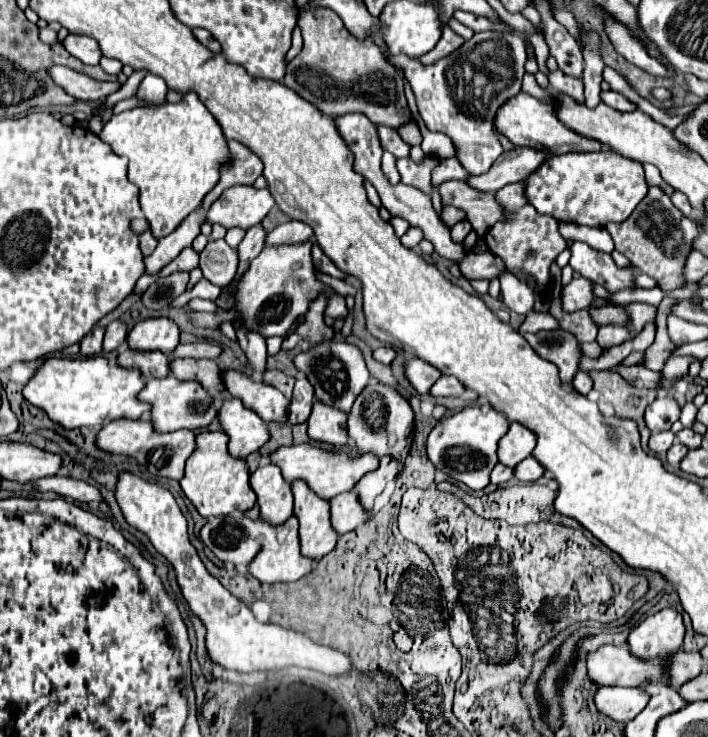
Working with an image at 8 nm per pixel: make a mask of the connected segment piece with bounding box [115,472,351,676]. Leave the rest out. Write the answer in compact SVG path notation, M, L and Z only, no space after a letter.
M121 472L117 480L115 496L125 514L125 520L137 530L145 532L153 542L155 550L161 552L173 564L177 572L177 582L181 586L181 592L191 612L197 614L207 628L207 652L213 662L221 664L227 670L237 670L237 672L257 672L257 670L299 666L299 668L311 668L335 676L351 670L351 660L345 654L327 646L319 646L301 632L293 632L277 624L257 622L251 608L247 608L241 600L237 600L227 588L223 588L223 584L217 578L213 578L207 572L205 564L197 556L197 550L189 542L187 520L181 514L169 490L151 484L133 472Z

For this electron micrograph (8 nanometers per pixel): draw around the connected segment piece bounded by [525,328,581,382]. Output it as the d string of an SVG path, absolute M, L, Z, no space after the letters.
M559 328L543 334L525 334L525 340L541 358L553 362L559 368L559 378L563 382L571 382L581 358L579 342L571 332Z

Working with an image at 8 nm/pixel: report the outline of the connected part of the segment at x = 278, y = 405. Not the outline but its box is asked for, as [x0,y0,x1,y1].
[221,370,289,422]

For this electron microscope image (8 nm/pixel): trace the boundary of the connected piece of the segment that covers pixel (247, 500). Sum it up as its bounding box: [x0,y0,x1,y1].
[181,430,257,516]

